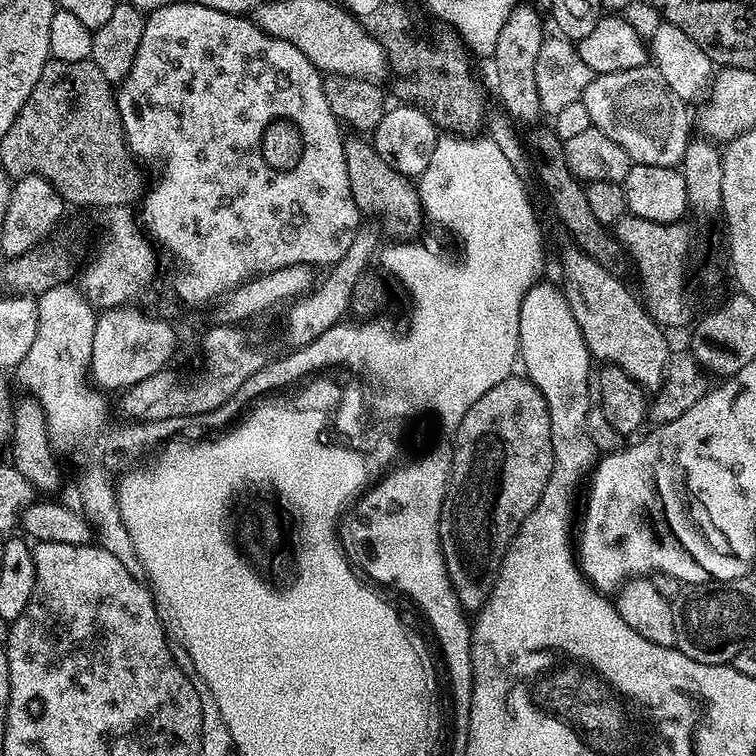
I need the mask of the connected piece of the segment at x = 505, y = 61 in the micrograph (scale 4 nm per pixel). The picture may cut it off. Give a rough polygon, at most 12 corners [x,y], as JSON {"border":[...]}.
{"border":[[520,2],[498,34],[499,107],[521,125],[542,116],[534,65],[546,31]]}

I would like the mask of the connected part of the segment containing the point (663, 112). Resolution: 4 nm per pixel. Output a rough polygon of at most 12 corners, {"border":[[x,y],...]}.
{"border":[[655,66],[593,75],[592,127],[633,164],[675,168],[689,105]]}

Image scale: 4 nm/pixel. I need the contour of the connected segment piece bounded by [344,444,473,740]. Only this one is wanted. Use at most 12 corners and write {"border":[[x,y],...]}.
{"border":[[452,448],[361,498],[344,541],[427,609],[451,661],[460,740],[472,633],[440,549]]}

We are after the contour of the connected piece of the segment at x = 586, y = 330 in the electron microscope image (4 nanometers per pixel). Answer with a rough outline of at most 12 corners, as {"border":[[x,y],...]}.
{"border":[[575,246],[562,291],[597,360],[659,389],[670,347],[643,303]]}

